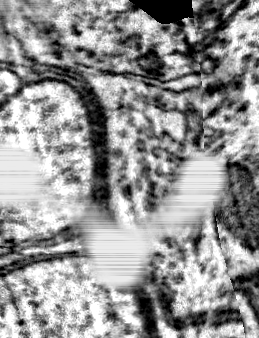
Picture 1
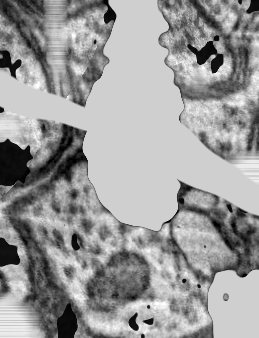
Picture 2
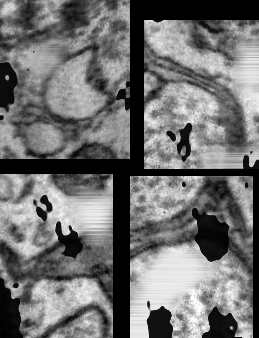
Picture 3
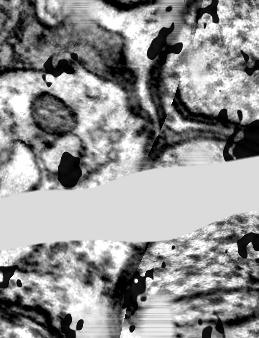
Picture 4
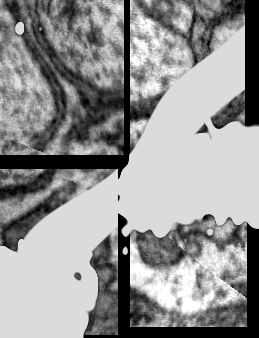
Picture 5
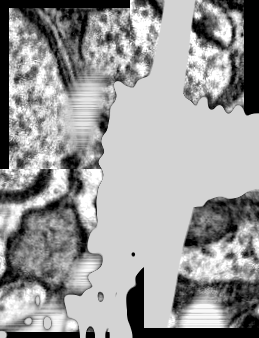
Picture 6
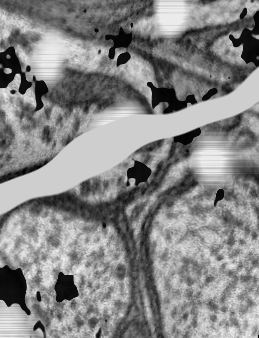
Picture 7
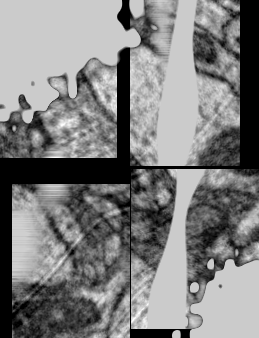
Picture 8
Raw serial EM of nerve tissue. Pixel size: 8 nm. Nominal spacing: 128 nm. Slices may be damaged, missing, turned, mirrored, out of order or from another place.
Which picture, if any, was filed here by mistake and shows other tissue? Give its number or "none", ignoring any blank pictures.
8

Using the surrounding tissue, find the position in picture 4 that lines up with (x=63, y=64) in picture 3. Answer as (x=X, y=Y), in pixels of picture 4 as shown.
(x=18, y=258)

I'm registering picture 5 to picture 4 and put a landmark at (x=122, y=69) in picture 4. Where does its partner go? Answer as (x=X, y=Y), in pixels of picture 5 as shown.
(x=30, y=210)

